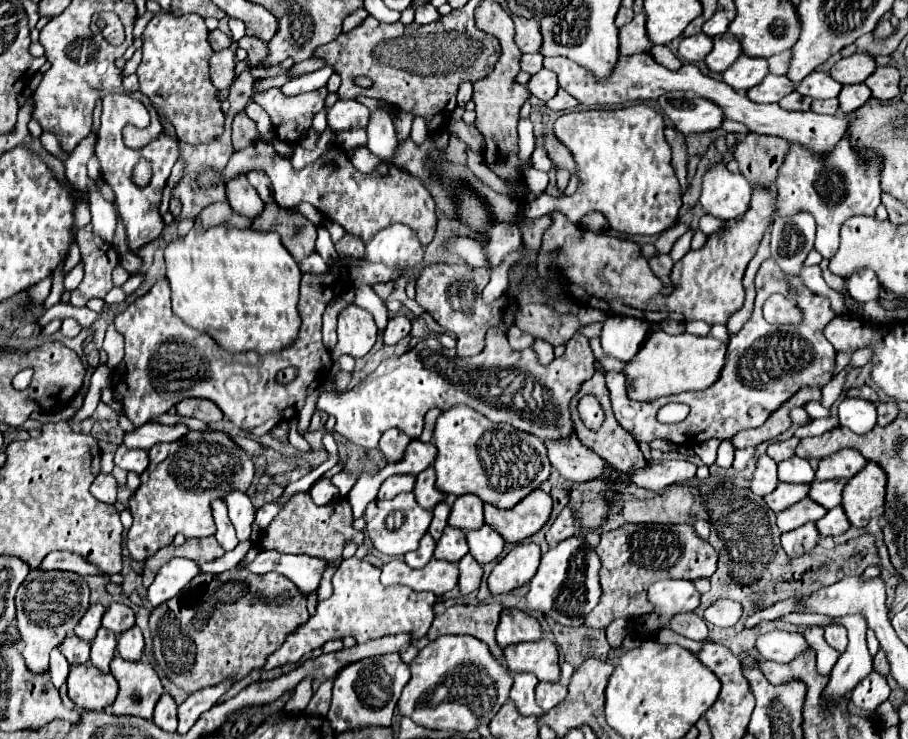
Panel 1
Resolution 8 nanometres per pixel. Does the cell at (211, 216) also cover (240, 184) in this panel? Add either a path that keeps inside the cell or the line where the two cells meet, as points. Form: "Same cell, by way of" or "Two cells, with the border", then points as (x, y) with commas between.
Two cells, with the border (226, 200), (234, 209), (234, 212), (237, 212), (238, 214), (243, 214), (244, 216), (248, 216), (248, 218), (253, 219)

